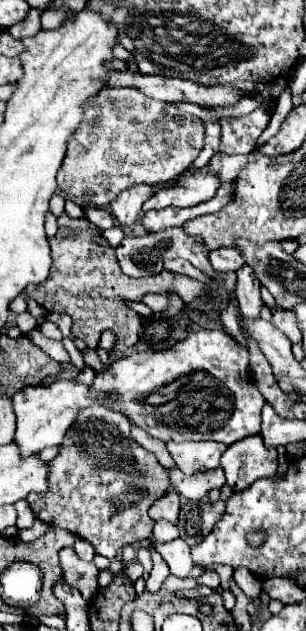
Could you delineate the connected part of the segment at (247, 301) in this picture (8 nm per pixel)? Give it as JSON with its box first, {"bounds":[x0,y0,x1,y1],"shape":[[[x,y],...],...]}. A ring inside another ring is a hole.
{"bounds":[236,265,262,319],"shape":[[[244,265],[238,269],[238,283],[236,283],[236,299],[240,303],[240,313],[244,319],[260,319],[260,309],[262,309],[262,297],[260,297],[260,281],[254,277],[254,271]]]}

